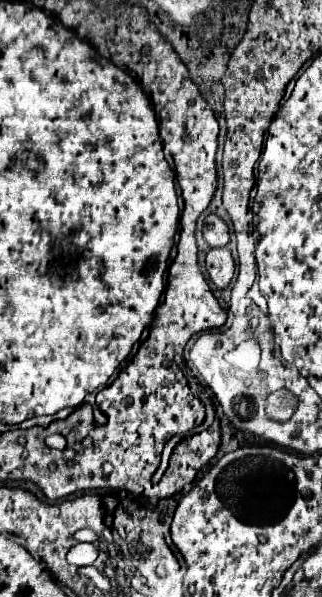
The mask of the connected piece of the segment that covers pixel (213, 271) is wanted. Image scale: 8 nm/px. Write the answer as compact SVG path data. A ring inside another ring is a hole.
M212 248L206 256L206 270L216 288L226 288L234 276L234 258L228 248Z

